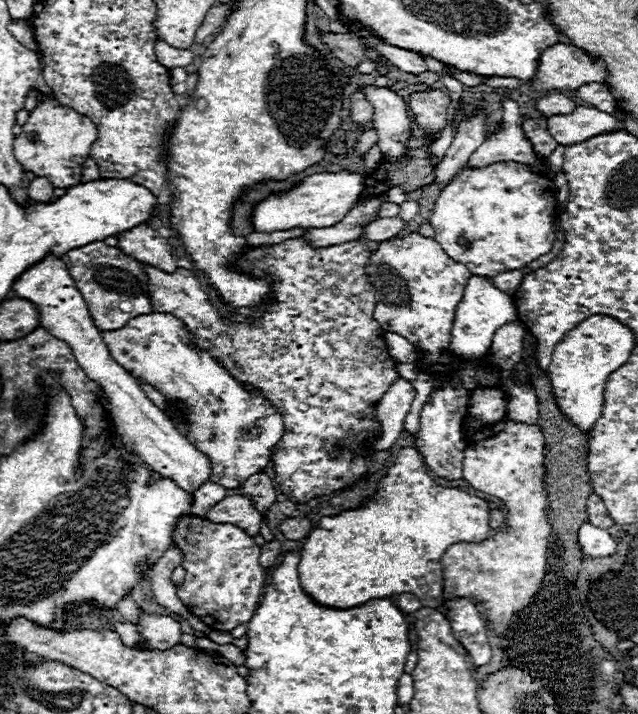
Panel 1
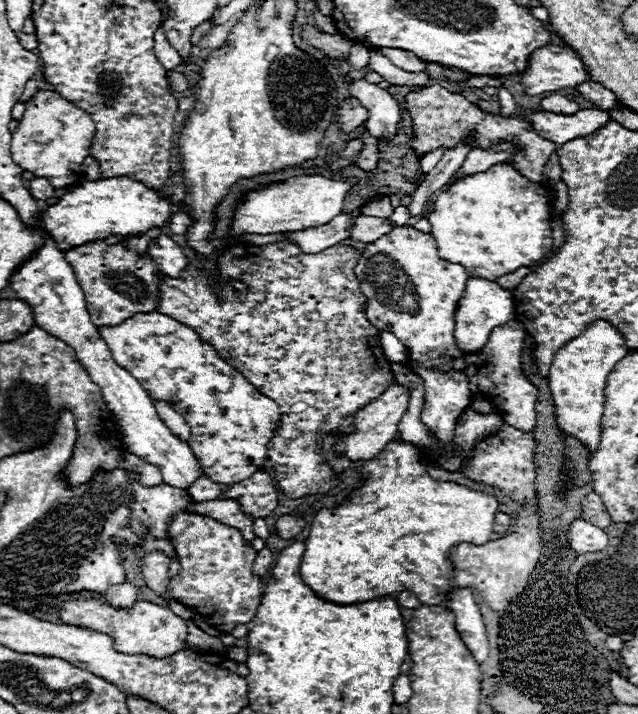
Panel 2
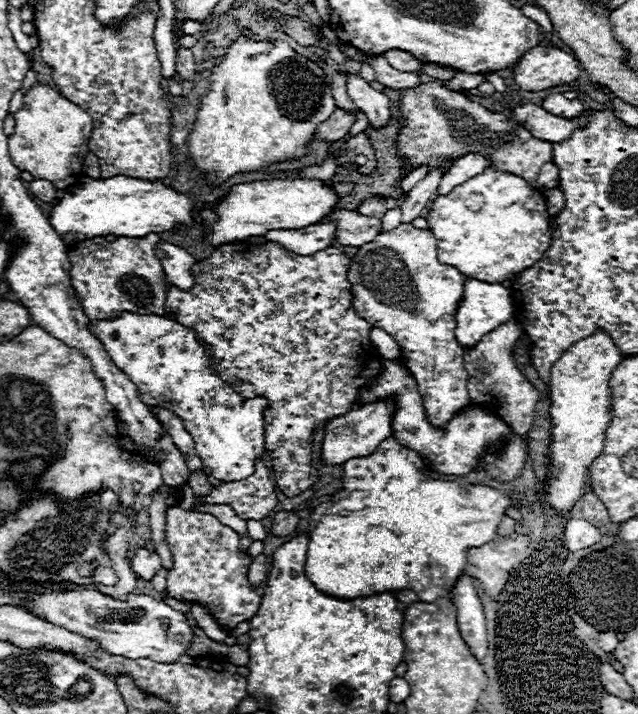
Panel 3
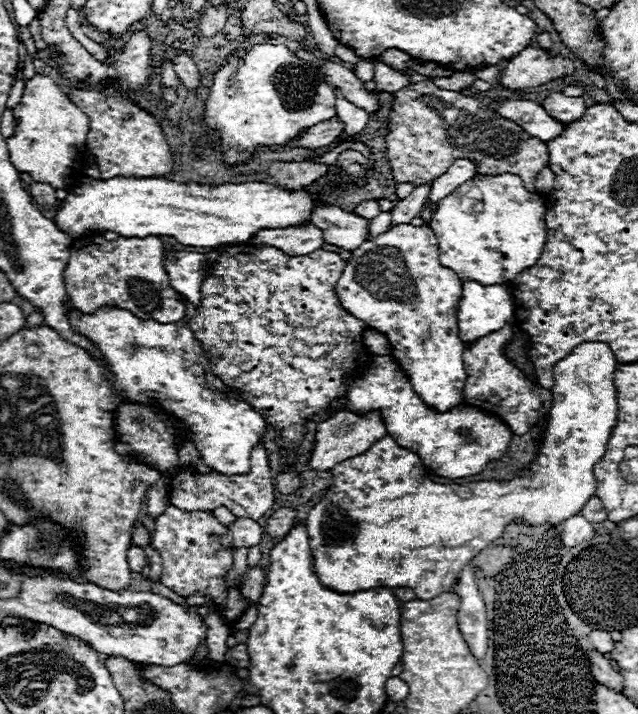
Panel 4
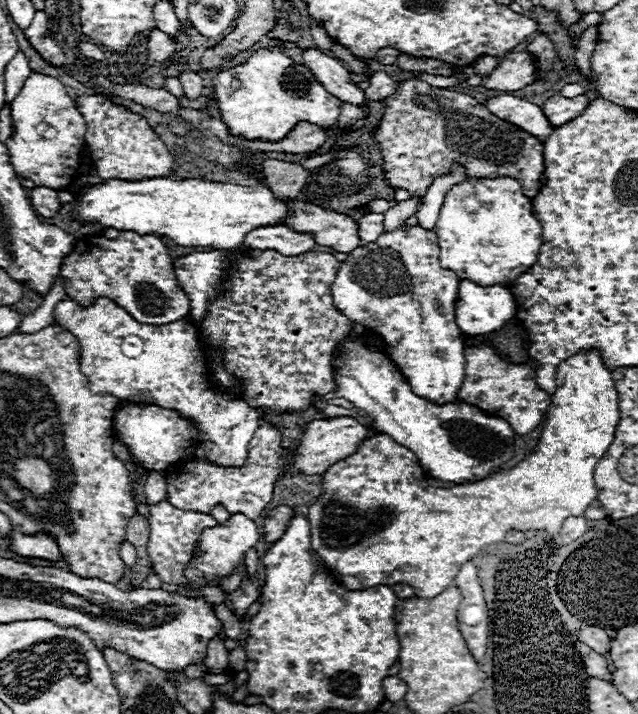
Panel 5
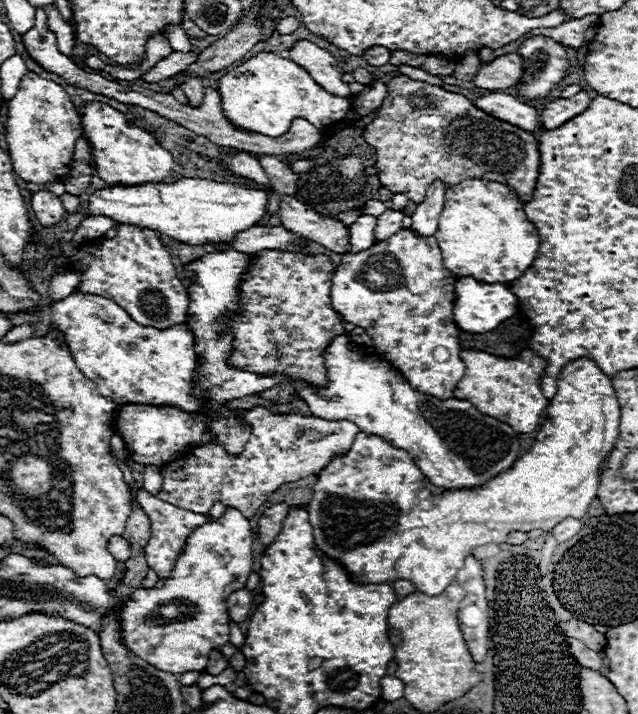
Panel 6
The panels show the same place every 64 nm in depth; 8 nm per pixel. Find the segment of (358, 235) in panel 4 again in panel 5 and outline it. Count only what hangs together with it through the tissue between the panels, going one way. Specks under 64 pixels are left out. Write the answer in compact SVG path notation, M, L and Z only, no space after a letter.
M290 200L290 214L286 220L286 226L296 228L298 232L312 232L316 236L316 242L322 246L330 246L338 252L352 252L360 246L358 238L358 220L320 208L314 204Z

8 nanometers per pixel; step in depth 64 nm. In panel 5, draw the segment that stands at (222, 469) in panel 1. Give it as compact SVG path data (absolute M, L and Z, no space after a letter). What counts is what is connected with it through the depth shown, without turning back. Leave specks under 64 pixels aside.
M108 298L96 300L90 308L80 308L72 300L58 302L54 318L76 336L84 352L84 374L92 380L96 392L112 392L126 402L144 402L176 410L196 424L198 442L212 446L202 448L208 462L230 468L242 468L246 464L248 444L258 430L260 412L244 400L212 386L206 354L188 320L164 326L140 324Z

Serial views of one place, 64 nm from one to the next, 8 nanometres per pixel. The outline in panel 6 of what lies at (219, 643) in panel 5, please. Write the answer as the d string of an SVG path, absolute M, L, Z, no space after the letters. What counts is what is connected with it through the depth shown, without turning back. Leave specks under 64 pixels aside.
M212 650L210 662L208 662L208 666L206 666L204 670L209 674L217 675L220 674L226 666L228 666L228 662L226 662L226 658L222 656L222 652L220 652L220 650Z

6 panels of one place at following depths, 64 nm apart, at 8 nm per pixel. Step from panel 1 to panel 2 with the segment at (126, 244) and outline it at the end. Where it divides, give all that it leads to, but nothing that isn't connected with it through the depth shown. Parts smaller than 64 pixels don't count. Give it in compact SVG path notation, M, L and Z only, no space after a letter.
M160 234L156 240L152 240L148 244L148 254L156 262L158 270L166 276L172 276L172 278L180 276L180 272L188 264L182 250L164 234Z

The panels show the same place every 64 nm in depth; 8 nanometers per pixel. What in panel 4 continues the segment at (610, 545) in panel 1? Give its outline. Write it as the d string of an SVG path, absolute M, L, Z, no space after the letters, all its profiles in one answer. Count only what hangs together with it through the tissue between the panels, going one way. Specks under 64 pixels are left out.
M572 516L562 522L560 534L562 534L562 544L566 548L574 548L580 542L590 540L594 536L594 528L590 522L584 520L584 516Z

